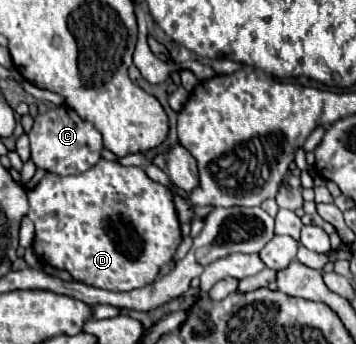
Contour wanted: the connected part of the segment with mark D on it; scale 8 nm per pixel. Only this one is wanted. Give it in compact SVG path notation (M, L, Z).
M100 159L98 165L80 175L58 177L48 173L36 187L28 191L28 197L28 217L36 227L32 245L36 257L44 265L68 271L76 281L92 287L108 291L132 291L150 285L158 277L160 267L172 259L182 241L180 223L174 209L174 193L168 187L152 181L142 167L124 167L118 161Z

